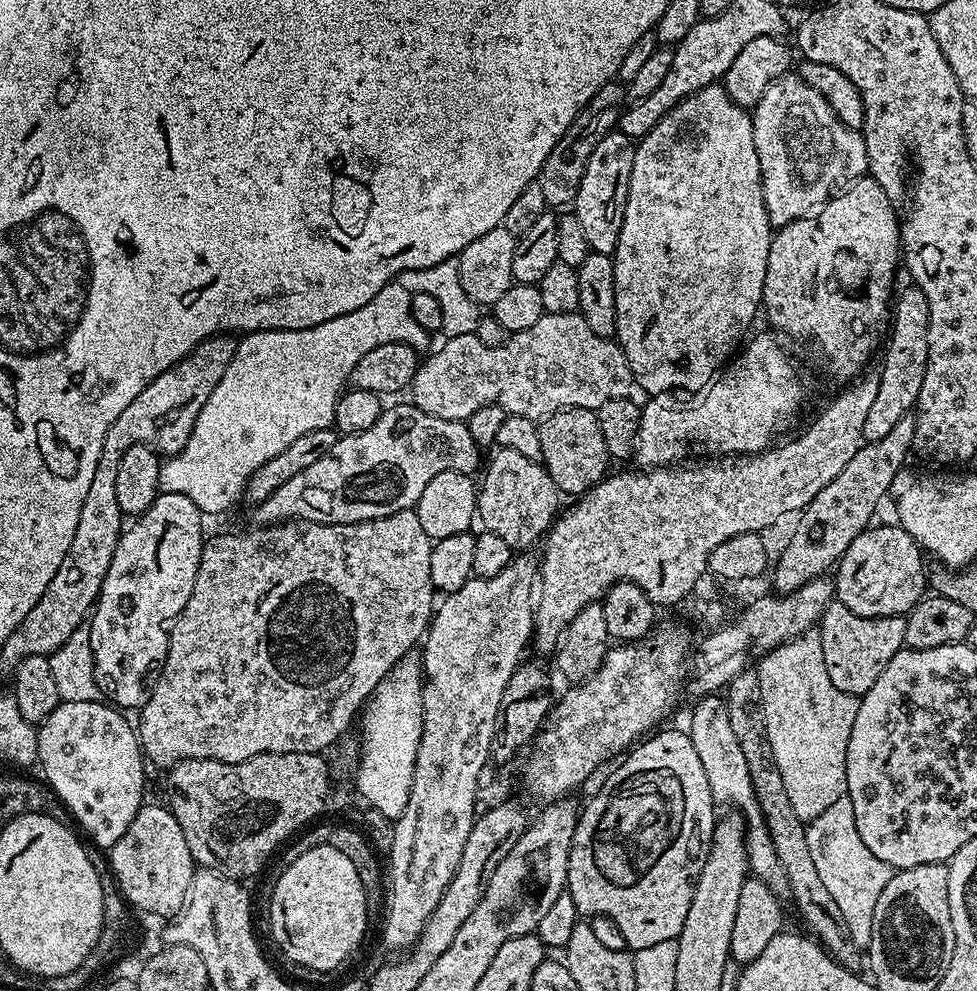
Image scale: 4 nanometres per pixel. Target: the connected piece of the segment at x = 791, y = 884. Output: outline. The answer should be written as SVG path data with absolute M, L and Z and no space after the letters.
M755 670L738 674L728 683L726 703L730 726L738 737L742 755L746 757L750 786L754 786L754 798L762 812L766 830L770 832L774 854L778 854L778 862L784 871L786 892L792 895L792 904L815 942L844 968L859 969L859 964L862 964L862 949L854 942L850 926L846 926L846 918L842 918L842 910L838 910L838 902L834 902L834 898L826 890L826 885L814 867L814 858L810 858L810 845L806 843L808 829L805 821L800 820L790 806L790 797L786 794L782 774L778 771L778 762L774 762L774 750L770 750L770 738L766 738L766 718L761 702L760 679Z

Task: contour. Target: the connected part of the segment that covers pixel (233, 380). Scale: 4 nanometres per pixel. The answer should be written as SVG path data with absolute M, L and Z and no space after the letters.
M399 282L382 286L382 290L378 290L378 294L374 294L374 298L370 298L370 302L366 302L366 306L362 306L358 310L350 310L350 314L342 314L338 318L330 318L330 322L322 322L313 328L307 328L306 330L266 330L265 332L247 333L237 343L234 358L230 362L230 366L226 366L226 374L222 374L218 386L214 386L214 394L210 394L210 398L206 398L206 406L202 406L202 414L198 414L198 422L194 422L194 430L190 434L186 446L181 452L167 457L161 463L161 492L186 494L190 498L190 502L194 502L194 506L198 506L200 513L208 518L218 515L219 512L226 511L236 499L240 500L243 497L248 480L260 466L269 462L270 458L277 457L278 454L282 453L282 450L286 449L304 434L310 434L318 426L328 426L333 423L334 410L336 409L340 393L345 391L346 385L352 379L354 366L358 366L358 361L365 354L370 354L370 350L374 350L377 346L386 346L386 342L398 342L417 350L423 350L427 346L428 340L430 340L429 332L422 330L422 326L418 326L418 322L414 322L412 293L405 290Z

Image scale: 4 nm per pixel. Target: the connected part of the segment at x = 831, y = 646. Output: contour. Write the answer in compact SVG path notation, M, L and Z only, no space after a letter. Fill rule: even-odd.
M833 602L820 616L818 631L830 682L834 682L838 690L859 698L870 690L870 686L874 686L874 682L878 682L878 674L886 670L886 662L890 662L890 658L894 658L894 654L904 647L906 619L904 616L862 618L845 604Z

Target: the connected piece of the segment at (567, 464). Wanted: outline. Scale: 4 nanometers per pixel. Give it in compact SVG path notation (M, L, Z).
M567 408L539 421L542 438L542 463L550 474L554 486L561 493L579 497L599 484L609 471L610 457L595 411L590 408Z

